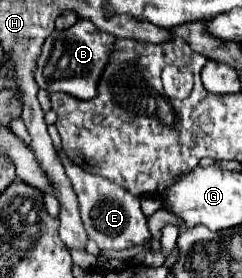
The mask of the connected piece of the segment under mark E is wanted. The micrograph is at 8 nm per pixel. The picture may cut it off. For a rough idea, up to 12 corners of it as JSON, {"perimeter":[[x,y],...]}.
{"perimeter":[[47,129],[98,249],[146,245],[140,197],[66,157]]}

